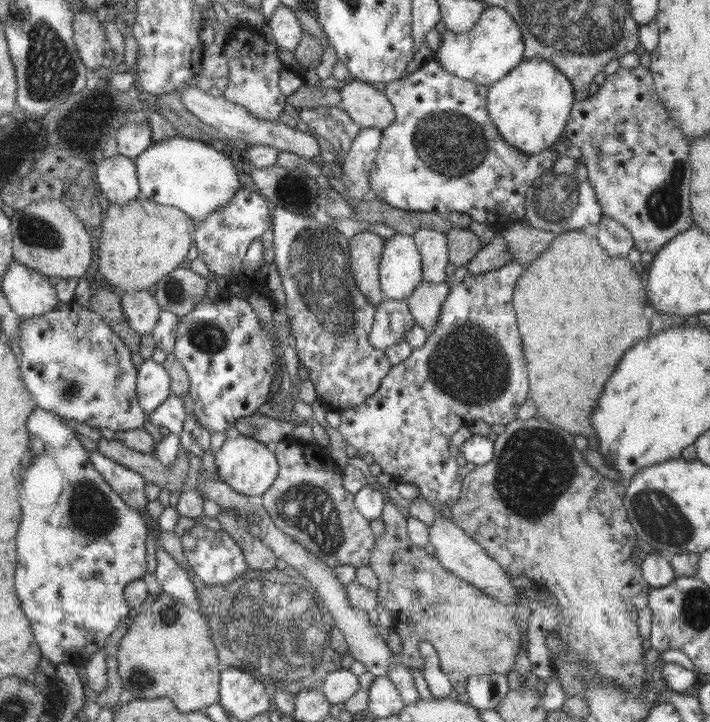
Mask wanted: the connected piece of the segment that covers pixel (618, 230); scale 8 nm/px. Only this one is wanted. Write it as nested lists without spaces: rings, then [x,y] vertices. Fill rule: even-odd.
[[[602,215],[598,223],[598,234],[600,246],[613,257],[627,258],[632,248],[635,248],[631,232],[616,219]]]

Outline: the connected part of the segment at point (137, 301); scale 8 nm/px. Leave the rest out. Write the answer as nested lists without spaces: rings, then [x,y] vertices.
[[[148,290],[130,291],[121,294],[121,310],[127,322],[138,334],[150,334],[161,312],[156,299]]]

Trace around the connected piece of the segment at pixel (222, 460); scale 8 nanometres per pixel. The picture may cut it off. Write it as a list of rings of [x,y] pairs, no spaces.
[[[237,432],[230,433],[221,448],[214,454],[217,476],[236,492],[248,497],[261,498],[278,476],[279,464],[275,454],[264,443]]]

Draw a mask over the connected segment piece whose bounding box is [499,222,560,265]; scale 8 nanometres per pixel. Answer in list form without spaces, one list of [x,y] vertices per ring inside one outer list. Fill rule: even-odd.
[[[525,222],[514,223],[510,228],[499,230],[499,233],[505,238],[511,258],[522,265],[538,258],[538,255],[541,255],[560,235],[560,233],[527,226]]]

